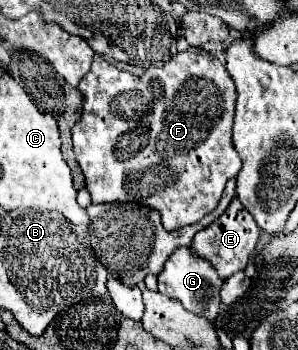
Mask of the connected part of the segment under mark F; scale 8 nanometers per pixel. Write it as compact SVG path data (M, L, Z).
M191 47L185 53L177 53L163 67L147 69L141 77L119 71L101 55L95 55L89 73L79 83L79 91L83 93L83 111L73 127L73 151L93 203L129 201L149 205L159 211L167 231L193 225L217 207L225 183L239 173L241 163L229 139L235 85L213 55Z

